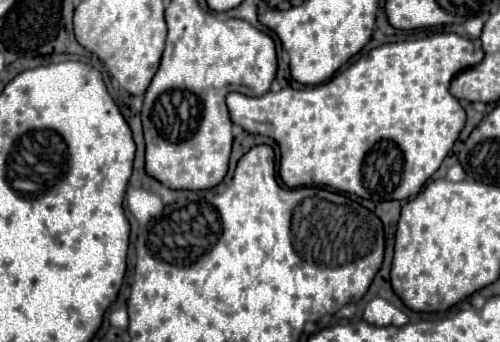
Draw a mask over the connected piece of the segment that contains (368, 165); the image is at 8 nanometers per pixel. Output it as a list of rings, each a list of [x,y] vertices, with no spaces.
[[[435,33],[425,39],[417,41],[401,41],[401,43],[387,43],[377,49],[371,49],[369,53],[361,55],[355,63],[351,63],[347,69],[331,77],[327,83],[315,85],[315,87],[305,87],[305,89],[281,89],[279,93],[265,93],[261,97],[247,97],[241,93],[229,93],[227,95],[227,107],[231,113],[231,121],[241,125],[247,133],[259,133],[265,137],[271,137],[277,141],[281,149],[281,165],[279,165],[279,177],[287,187],[303,187],[303,185],[327,185],[337,191],[353,193],[363,199],[377,199],[377,201],[387,201],[387,199],[407,199],[419,193],[419,189],[425,185],[425,181],[439,169],[447,153],[451,151],[453,143],[457,141],[463,125],[465,125],[465,111],[459,105],[459,101],[449,93],[449,83],[451,79],[461,73],[467,67],[473,67],[483,61],[483,49],[477,49],[471,39],[459,37],[455,33]]]

